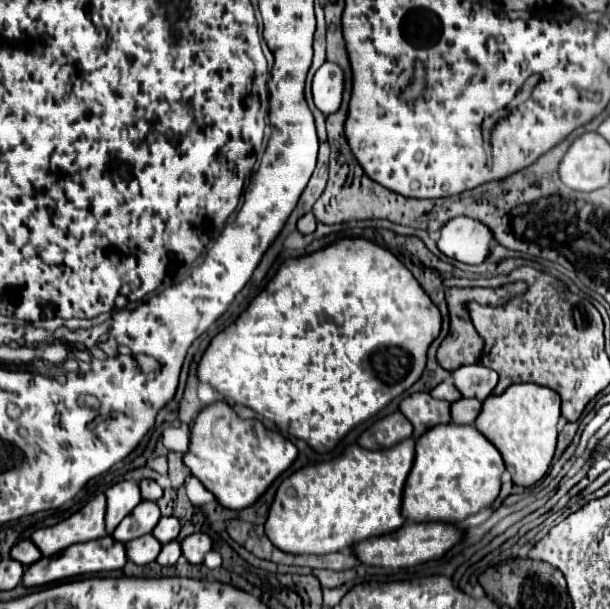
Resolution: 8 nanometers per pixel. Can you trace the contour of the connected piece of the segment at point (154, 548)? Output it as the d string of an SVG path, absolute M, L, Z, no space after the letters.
M145 535L145 537L137 537L129 543L125 543L125 551L133 563L147 565L157 559L157 555L161 551L161 543L153 535Z

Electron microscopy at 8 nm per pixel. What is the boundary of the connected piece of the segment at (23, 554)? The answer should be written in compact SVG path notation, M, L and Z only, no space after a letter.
M23 539L23 541L19 541L17 545L13 545L13 549L11 549L11 557L13 557L15 561L19 561L21 565L29 567L29 565L33 565L35 561L41 559L41 551L33 545L33 541Z

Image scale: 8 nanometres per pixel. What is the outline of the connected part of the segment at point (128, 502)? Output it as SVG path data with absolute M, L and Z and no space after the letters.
M119 481L113 487L109 487L105 495L107 495L105 521L107 521L107 533L111 535L115 527L121 523L121 519L127 517L141 503L141 495L137 483L133 481Z

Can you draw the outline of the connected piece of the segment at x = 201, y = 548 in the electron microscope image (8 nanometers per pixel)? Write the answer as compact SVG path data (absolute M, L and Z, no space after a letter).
M193 533L181 541L181 549L191 565L203 563L203 557L211 551L211 537L207 533Z

